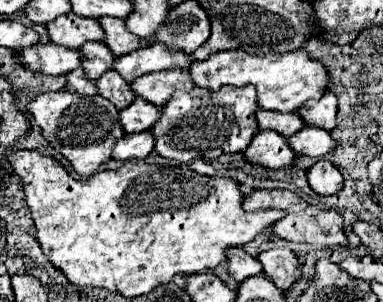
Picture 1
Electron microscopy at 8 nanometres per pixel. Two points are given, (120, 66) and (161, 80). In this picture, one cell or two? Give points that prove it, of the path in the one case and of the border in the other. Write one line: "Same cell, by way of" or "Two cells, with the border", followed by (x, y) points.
Two cells, with the border (130, 84), (134, 79), (143, 77), (148, 73), (153, 73), (156, 71), (163, 71), (175, 68), (180, 68), (181, 70), (189, 70)

